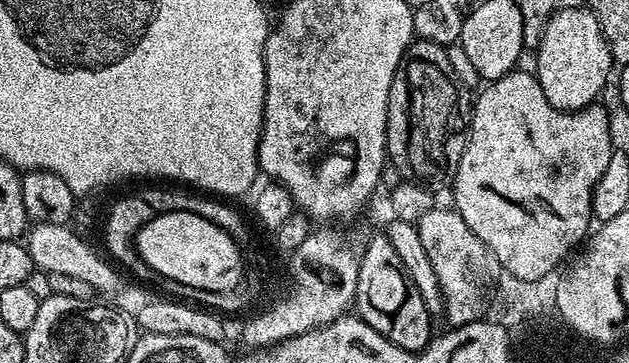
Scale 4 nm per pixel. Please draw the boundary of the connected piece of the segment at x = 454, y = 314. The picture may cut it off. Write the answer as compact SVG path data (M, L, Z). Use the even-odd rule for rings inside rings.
M439 205L432 206L427 210L416 223L418 233L421 235L421 243L425 248L425 253L429 256L429 261L433 265L433 270L437 273L437 279L443 293L444 312L448 316L452 326L480 322L489 308L491 293L497 282L497 275L503 270L497 257L493 256L488 246L471 229L469 225L460 217L459 212L454 208L445 209Z

